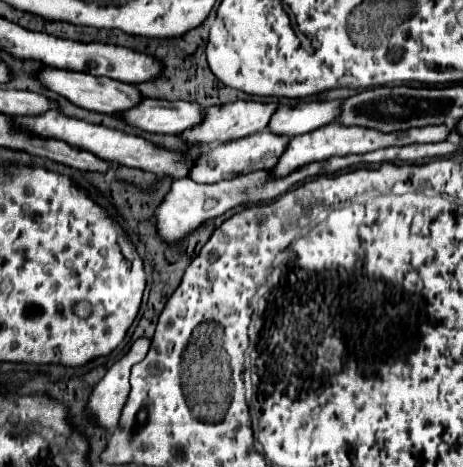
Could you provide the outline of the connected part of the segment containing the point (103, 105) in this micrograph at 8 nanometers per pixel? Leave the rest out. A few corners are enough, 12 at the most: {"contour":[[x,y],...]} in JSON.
{"contour":[[43,68],[39,80],[75,106],[101,114],[135,108],[133,84]]}

